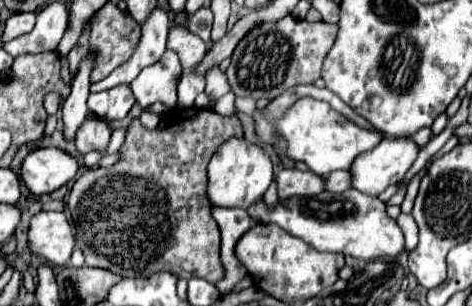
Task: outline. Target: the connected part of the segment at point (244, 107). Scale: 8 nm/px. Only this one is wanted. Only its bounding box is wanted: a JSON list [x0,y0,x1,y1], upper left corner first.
[235,97,256,116]

